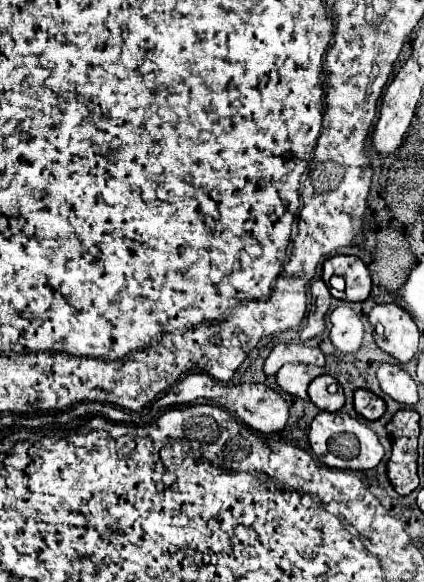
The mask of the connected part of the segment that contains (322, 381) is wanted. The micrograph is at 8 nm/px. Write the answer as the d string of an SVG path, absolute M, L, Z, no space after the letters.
M328 374L312 380L308 388L308 396L320 410L326 410L326 412L336 412L344 406L344 392L340 384Z

